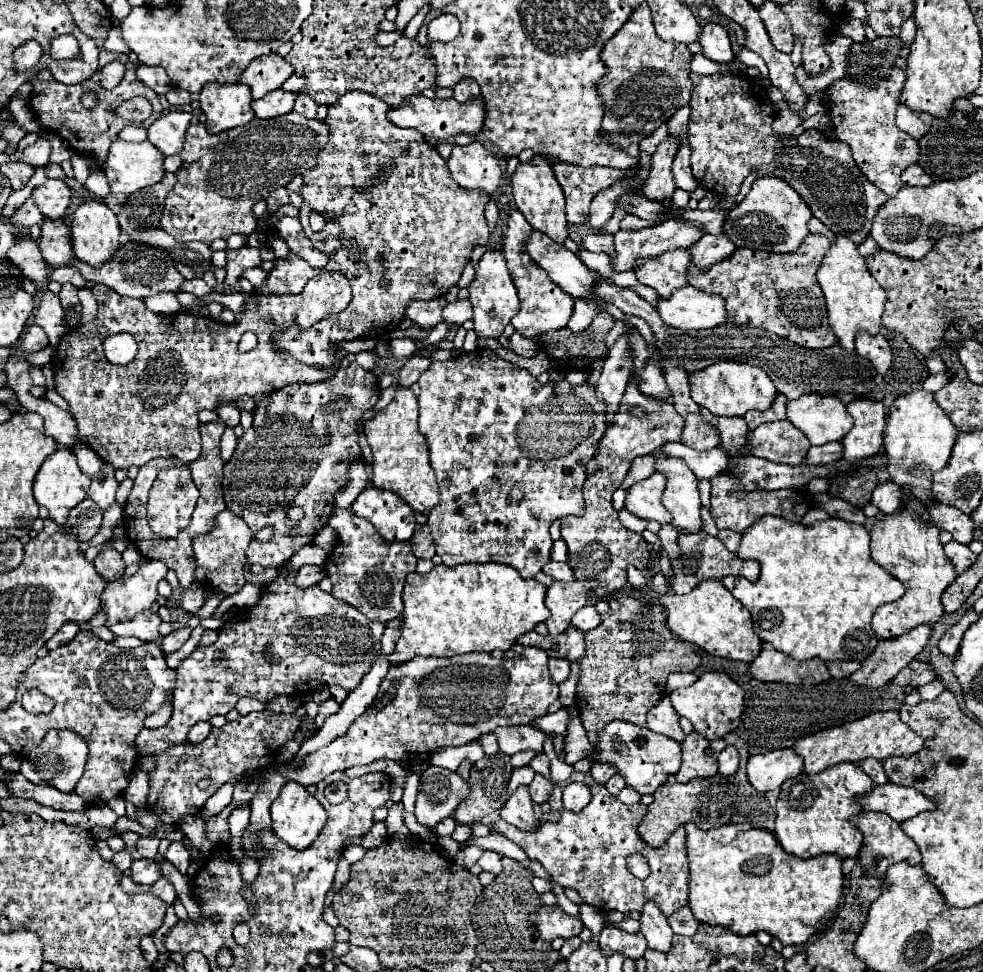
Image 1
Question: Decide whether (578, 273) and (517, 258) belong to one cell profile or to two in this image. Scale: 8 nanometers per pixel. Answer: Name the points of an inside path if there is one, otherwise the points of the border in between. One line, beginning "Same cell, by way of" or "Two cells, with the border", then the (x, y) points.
Two cells, with the border (534, 230), (524, 244), (524, 250), (541, 269), (544, 269), (549, 274), (549, 277), (564, 292), (569, 293), (574, 298)

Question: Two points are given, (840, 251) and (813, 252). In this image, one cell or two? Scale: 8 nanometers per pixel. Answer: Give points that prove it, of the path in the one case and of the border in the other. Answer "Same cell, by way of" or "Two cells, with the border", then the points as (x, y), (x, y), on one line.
Two cells, with the border (832, 242), (821, 266), (817, 269), (816, 280), (821, 286), (826, 301), (828, 322), (833, 331)

